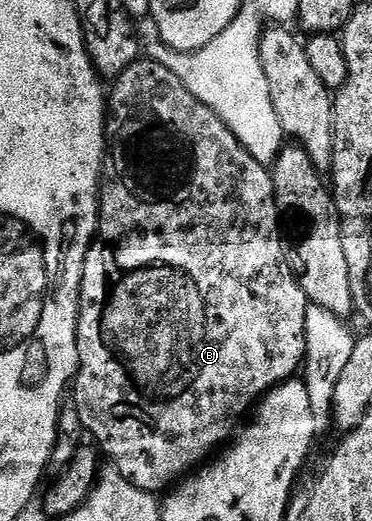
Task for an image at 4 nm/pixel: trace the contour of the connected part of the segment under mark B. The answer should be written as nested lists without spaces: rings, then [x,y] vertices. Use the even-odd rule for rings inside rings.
[[[137,60],[117,75],[116,83],[110,86],[106,98],[100,223],[96,225],[96,236],[86,252],[82,268],[78,316],[80,368],[74,379],[74,405],[87,437],[93,438],[100,445],[101,452],[112,461],[109,462],[111,469],[117,470],[139,490],[167,491],[177,480],[191,475],[197,467],[207,463],[237,433],[246,415],[260,399],[275,386],[289,381],[295,375],[292,373],[295,370],[297,373],[303,367],[306,312],[310,303],[300,286],[299,277],[295,273],[292,275],[292,266],[284,255],[284,242],[280,239],[282,210],[276,205],[269,167],[254,160],[252,153],[236,139],[234,132],[230,132],[230,128],[226,128],[221,118],[206,108],[202,100],[195,98],[186,84],[182,84],[182,80],[170,72],[170,68],[162,68],[162,64],[151,60]]]

